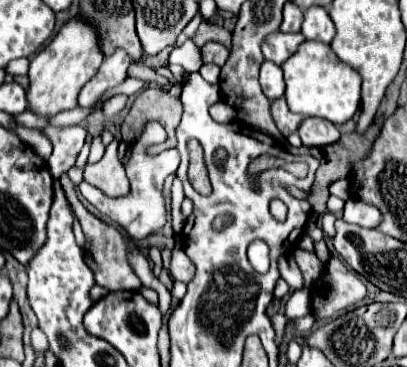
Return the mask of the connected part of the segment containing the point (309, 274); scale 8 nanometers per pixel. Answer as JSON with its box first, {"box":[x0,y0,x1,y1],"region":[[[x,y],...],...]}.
{"box":[295,249,323,289],"region":[[[301,249],[295,251],[295,261],[303,273],[303,283],[305,283],[305,289],[311,289],[311,285],[315,283],[315,279],[321,277],[323,273],[323,263],[311,255],[311,253],[305,253]]]}

